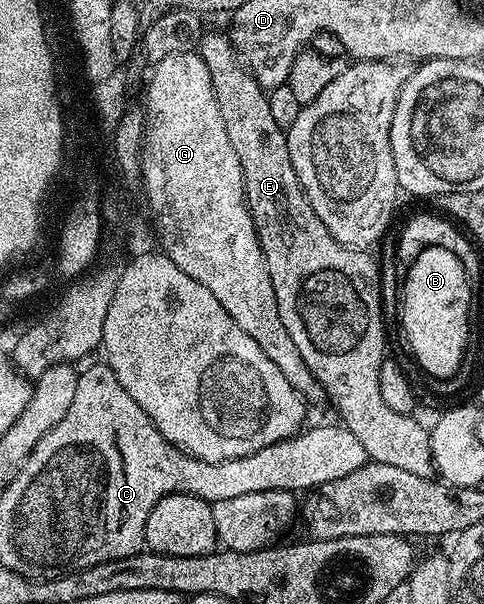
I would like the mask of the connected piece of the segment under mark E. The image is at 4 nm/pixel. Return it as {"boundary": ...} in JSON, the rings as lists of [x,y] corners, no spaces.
{"boundary":[[[206,30],[199,40],[199,53],[207,65],[207,73],[211,73],[215,101],[219,101],[219,114],[223,116],[223,129],[227,129],[227,137],[239,157],[239,165],[243,167],[245,200],[249,206],[251,221],[257,230],[259,245],[263,249],[283,329],[287,329],[288,336],[295,343],[295,349],[299,349],[299,357],[303,357],[307,369],[311,369],[311,373],[324,389],[328,402],[333,402],[333,407],[341,418],[338,420],[351,433],[355,433],[356,439],[363,444],[366,460],[395,465],[399,469],[407,469],[407,473],[432,476],[435,464],[427,427],[413,415],[395,413],[395,409],[391,409],[391,405],[383,401],[383,393],[379,389],[379,369],[387,358],[387,323],[381,310],[378,260],[374,256],[372,259],[368,250],[348,247],[335,241],[327,225],[319,221],[315,209],[311,209],[299,185],[295,165],[291,165],[291,149],[286,128],[280,127],[275,121],[267,91],[257,83],[252,72],[242,62],[230,36],[224,30]]]}

